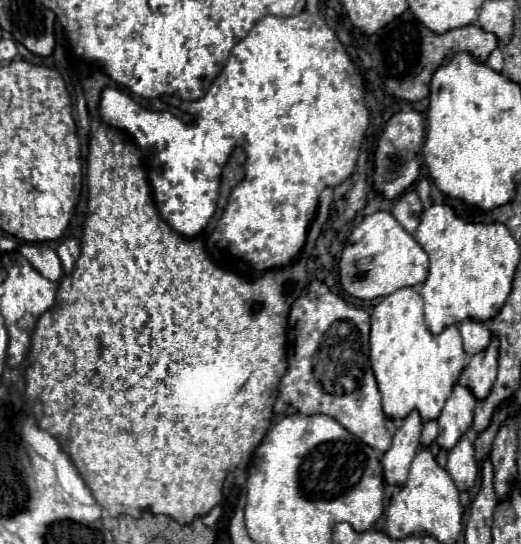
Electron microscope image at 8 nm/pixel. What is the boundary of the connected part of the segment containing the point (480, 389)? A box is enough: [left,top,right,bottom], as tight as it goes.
[460,337,498,399]

